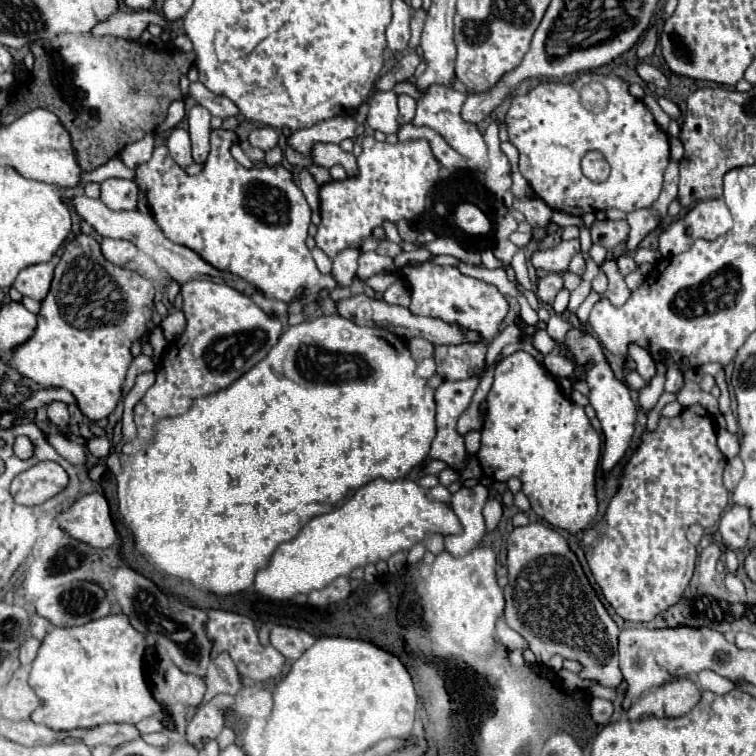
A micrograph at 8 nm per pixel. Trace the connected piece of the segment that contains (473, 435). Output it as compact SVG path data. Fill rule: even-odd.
M472 430L464 436L465 446L470 456L474 456L481 446L481 431Z

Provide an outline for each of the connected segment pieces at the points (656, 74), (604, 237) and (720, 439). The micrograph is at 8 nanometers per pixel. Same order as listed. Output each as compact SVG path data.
M639 64L637 66L637 72L639 72L639 76L643 78L643 82L651 82L651 84L655 84L655 86L659 86L659 88L665 88L667 90L667 78L665 78L665 74L663 72L659 72L655 66L649 66L649 64Z
M605 220L605 222L595 222L591 228L591 238L593 244L599 244L603 248L613 248L619 242L627 240L629 226L625 220Z
M719 430L717 432L717 448L721 450L721 454L731 460L739 454L739 440L735 434L729 434L727 430Z

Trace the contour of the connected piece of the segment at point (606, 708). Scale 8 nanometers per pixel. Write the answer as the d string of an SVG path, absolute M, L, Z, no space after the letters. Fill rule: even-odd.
M599 698L591 700L591 718L597 724L607 724L611 720L611 714L613 714L613 704L609 700L599 700Z

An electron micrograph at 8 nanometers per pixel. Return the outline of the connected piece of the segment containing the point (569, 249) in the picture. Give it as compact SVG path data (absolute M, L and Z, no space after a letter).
M575 238L575 240L563 240L561 244L557 244L551 250L535 252L533 258L531 258L531 262L539 270L563 274L563 272L567 272L567 266L569 266L571 258L579 252L579 248L581 248L579 238Z

